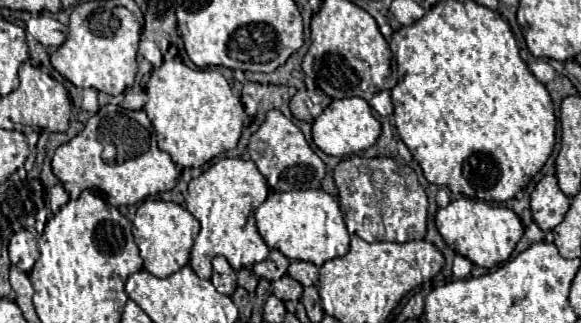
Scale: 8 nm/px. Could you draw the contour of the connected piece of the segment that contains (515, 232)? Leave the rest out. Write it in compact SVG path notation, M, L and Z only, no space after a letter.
M468 197L454 200L446 208L440 208L436 214L436 228L442 234L444 242L456 254L466 256L468 260L482 268L492 268L500 262L506 262L524 234L524 226L512 210L488 206L486 202L478 202Z

